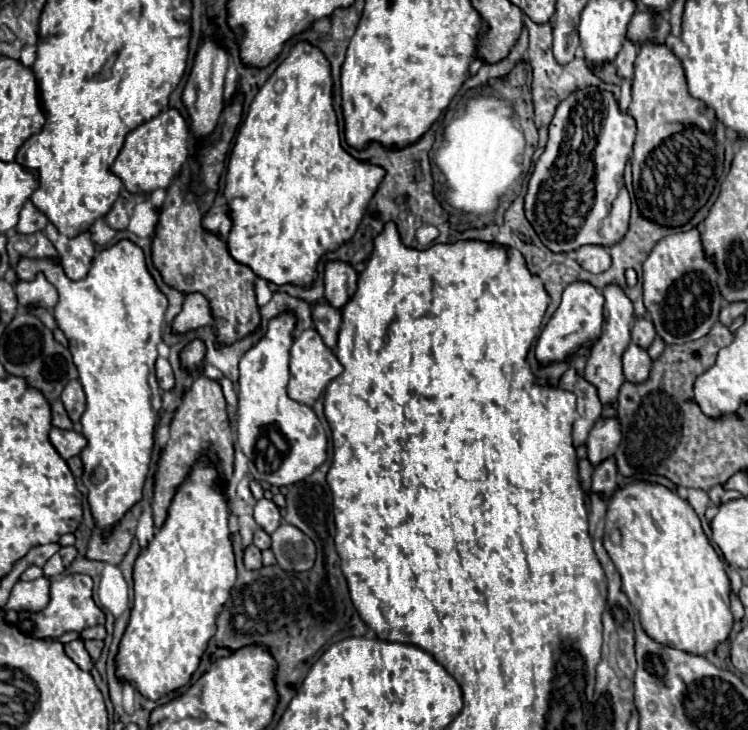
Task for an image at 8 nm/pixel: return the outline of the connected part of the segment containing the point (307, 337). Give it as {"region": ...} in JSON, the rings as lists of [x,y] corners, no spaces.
{"region":[[[310,328],[310,330],[304,330],[296,336],[294,344],[292,344],[292,350],[290,350],[290,382],[288,382],[288,396],[306,404],[306,406],[312,406],[318,396],[322,394],[322,390],[328,386],[328,382],[332,382],[334,378],[338,378],[342,374],[342,364],[336,360],[334,352],[322,342],[320,334]]]}

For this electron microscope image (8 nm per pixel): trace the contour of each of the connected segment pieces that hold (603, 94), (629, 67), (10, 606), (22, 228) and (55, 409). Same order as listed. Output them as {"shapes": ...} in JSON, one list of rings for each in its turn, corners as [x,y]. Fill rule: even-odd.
{"shapes":[[[[588,86],[584,90],[572,92],[560,106],[550,122],[548,144],[538,158],[534,172],[528,182],[526,192],[526,218],[552,252],[572,252],[586,244],[612,246],[624,238],[630,226],[630,196],[624,186],[624,168],[632,154],[632,144],[636,136],[636,120],[618,108],[612,92]]],[[[626,38],[626,42],[622,44],[622,50],[618,52],[618,56],[616,56],[616,60],[614,60],[614,64],[618,66],[618,74],[620,74],[622,78],[632,78],[634,60],[636,60],[636,50],[638,50],[636,42],[628,42],[628,38]]],[[[46,576],[32,580],[32,582],[22,582],[18,580],[10,592],[10,600],[7,601],[4,610],[40,610],[48,604],[48,584],[50,580]]],[[[30,200],[24,204],[22,212],[20,212],[20,222],[16,226],[16,230],[20,234],[32,234],[38,230],[44,230],[48,224],[48,218],[44,216],[44,212],[40,212]]],[[[62,400],[52,402],[52,426],[62,428],[62,430],[70,430],[72,428],[72,420],[68,418],[68,412],[62,406]]]]}

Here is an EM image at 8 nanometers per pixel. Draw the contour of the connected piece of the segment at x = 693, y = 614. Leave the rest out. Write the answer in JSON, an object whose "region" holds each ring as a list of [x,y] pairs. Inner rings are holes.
{"region":[[[644,480],[630,482],[608,500],[606,510],[606,528],[604,528],[604,548],[612,558],[616,570],[622,578],[622,590],[638,610],[642,628],[650,638],[660,644],[704,656],[712,652],[720,642],[724,642],[732,630],[732,612],[730,612],[730,580],[726,576],[724,564],[706,538],[700,518],[688,500],[680,498],[674,490],[662,484],[650,484]],[[612,534],[620,534],[620,542],[612,542]]]}

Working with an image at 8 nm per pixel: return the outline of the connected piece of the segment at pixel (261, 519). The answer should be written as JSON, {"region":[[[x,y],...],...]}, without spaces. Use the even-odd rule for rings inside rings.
{"region":[[[262,498],[262,500],[258,500],[256,502],[256,506],[254,506],[254,518],[256,518],[256,522],[268,532],[268,534],[272,534],[278,526],[280,526],[280,510],[278,510],[278,506],[272,502],[272,500],[268,500],[268,498]]]}

